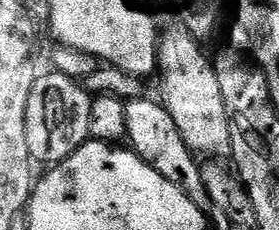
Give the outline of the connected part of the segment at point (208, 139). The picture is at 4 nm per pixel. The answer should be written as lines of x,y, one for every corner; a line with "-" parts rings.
184,26
171,32
163,31
158,41
157,75
162,75
160,103
172,114
172,122
180,130
184,142
198,158
229,157
232,146
230,112
226,109
224,94
220,90
220,78
216,78
214,61
202,53
203,45
195,40

